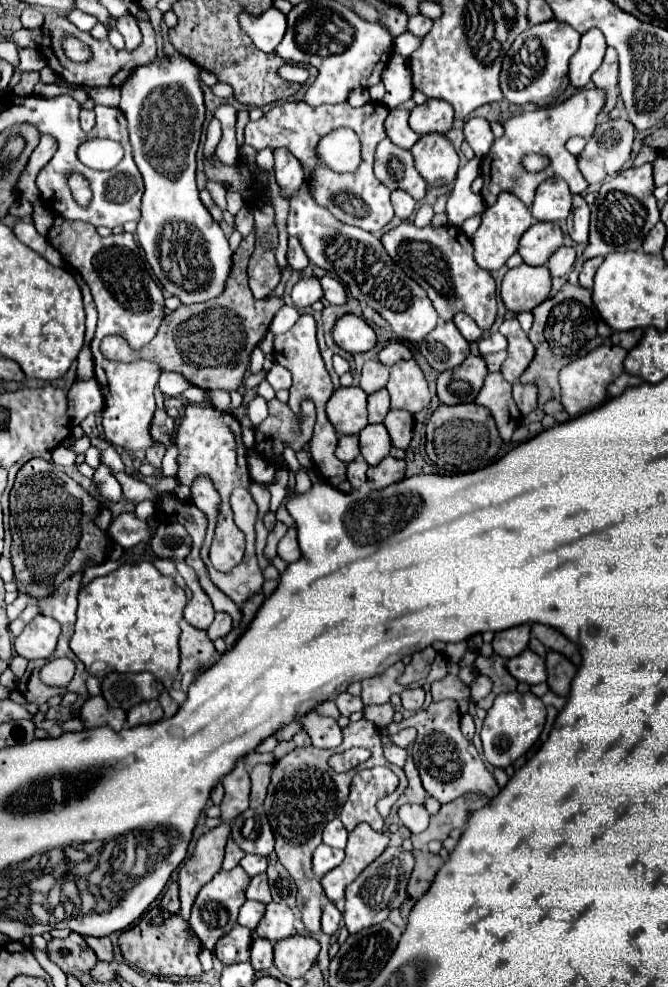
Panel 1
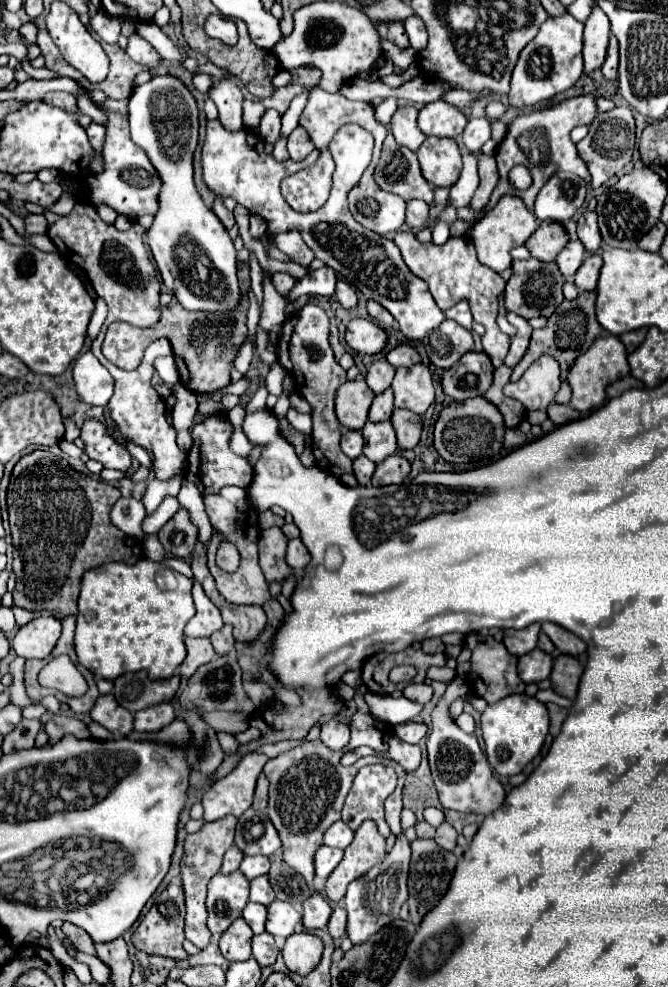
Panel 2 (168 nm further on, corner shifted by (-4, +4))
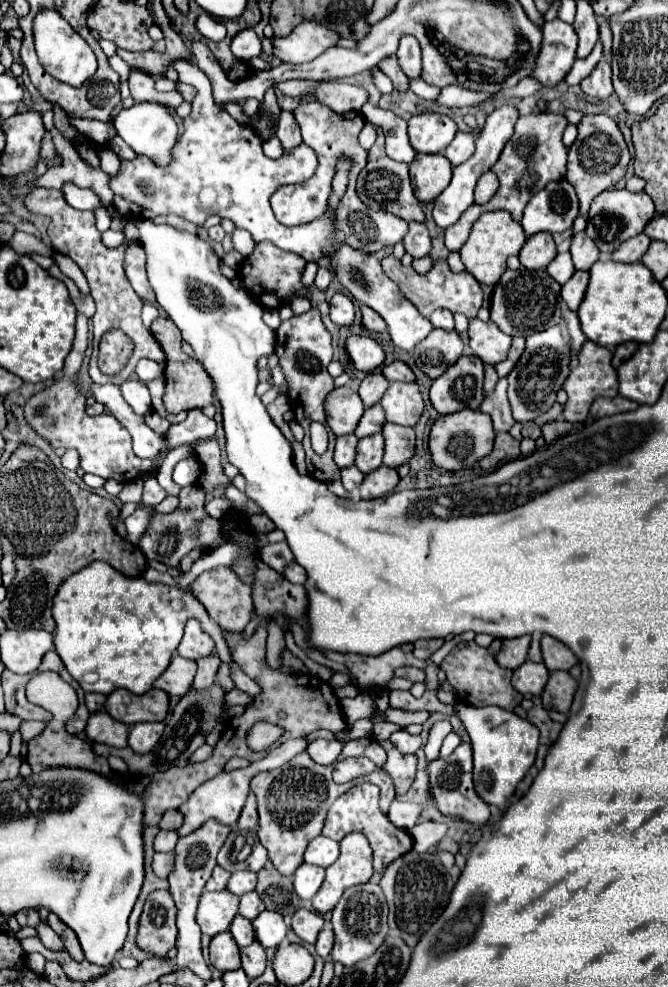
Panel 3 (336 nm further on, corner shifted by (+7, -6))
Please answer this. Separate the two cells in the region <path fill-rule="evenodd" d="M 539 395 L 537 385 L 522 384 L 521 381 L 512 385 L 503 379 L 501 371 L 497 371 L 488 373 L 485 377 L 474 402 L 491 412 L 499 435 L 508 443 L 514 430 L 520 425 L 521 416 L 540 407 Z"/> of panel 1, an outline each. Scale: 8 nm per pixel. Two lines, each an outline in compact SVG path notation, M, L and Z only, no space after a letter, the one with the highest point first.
M501 371L488 373L474 402L491 412L502 440L510 442L521 415L512 398L512 384L503 379Z
M517 381L512 385L512 398L521 416L540 407L539 395L540 389L535 384L522 384L521 381Z

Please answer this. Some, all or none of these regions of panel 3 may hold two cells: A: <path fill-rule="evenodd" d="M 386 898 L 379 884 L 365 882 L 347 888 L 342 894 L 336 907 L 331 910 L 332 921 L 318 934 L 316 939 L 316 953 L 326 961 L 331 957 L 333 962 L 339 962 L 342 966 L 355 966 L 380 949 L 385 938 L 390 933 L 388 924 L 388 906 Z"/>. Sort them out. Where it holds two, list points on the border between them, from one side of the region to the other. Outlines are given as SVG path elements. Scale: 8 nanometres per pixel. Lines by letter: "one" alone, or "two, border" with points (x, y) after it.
A: two, border (330, 924), (334, 934), (334, 943), (330, 956)

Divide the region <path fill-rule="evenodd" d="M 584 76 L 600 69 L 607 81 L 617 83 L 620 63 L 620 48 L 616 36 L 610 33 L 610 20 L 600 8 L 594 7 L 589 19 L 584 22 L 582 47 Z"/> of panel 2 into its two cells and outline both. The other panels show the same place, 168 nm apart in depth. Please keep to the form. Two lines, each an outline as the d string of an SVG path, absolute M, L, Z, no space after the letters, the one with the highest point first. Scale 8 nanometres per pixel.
M594 7L589 19L584 22L582 57L584 76L592 74L604 64L610 41L610 20L600 8Z
M611 34L606 59L600 69L601 73L603 73L603 76L605 76L607 81L617 83L619 77L618 72L619 63L620 63L619 43L618 40L616 40L616 36Z

